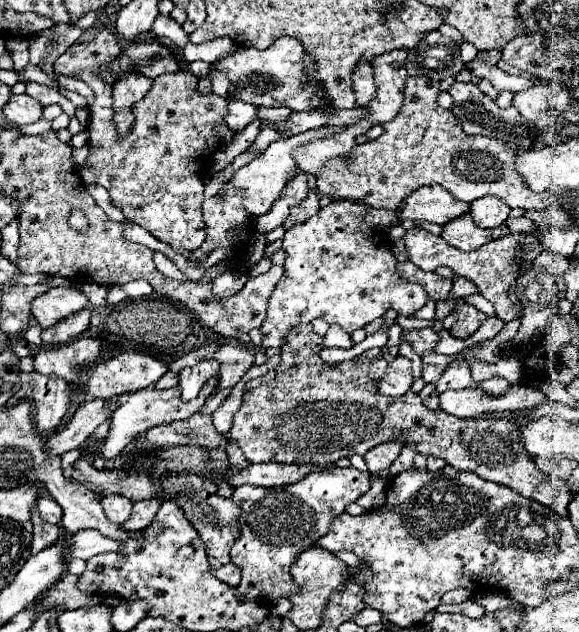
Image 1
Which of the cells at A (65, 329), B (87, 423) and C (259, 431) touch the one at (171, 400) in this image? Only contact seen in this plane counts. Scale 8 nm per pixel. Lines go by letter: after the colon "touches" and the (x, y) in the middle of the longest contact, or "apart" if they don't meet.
A: apart
B: touches (116, 408)
C: apart

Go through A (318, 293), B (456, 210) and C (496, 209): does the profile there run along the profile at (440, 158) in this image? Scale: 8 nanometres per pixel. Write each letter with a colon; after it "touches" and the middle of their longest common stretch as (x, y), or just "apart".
A: touches (352, 200)
B: touches (432, 184)
C: touches (493, 196)

